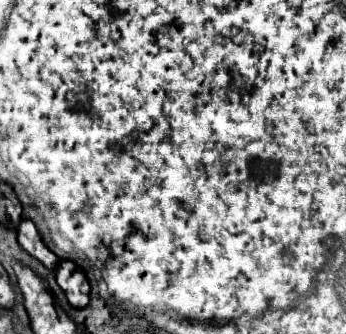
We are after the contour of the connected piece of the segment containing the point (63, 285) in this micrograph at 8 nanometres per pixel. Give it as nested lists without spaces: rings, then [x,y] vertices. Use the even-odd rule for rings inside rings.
[[[60,261],[56,267],[56,281],[60,289],[66,293],[72,307],[84,309],[88,305],[90,285],[80,267],[76,267],[72,261]]]

